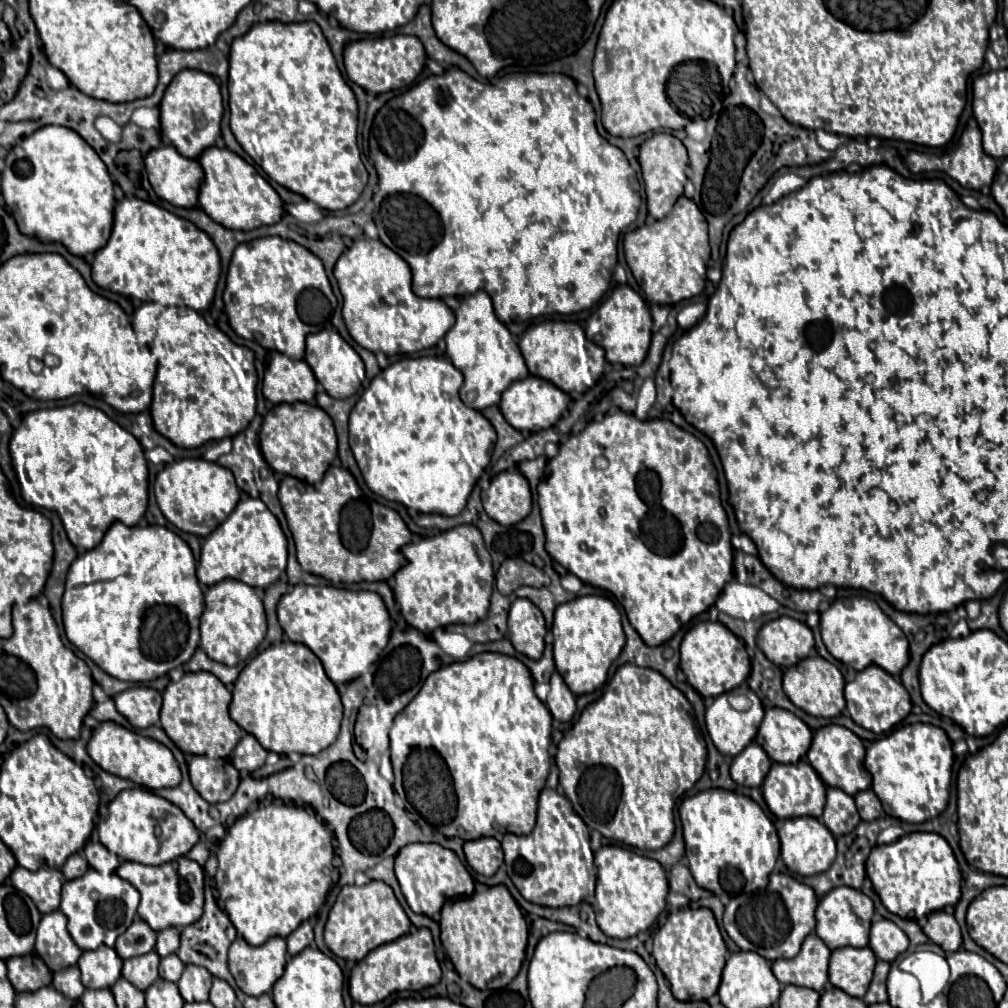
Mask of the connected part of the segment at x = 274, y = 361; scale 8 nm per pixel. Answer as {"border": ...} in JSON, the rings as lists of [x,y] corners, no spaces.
{"border":[[[280,352],[270,354],[270,364],[264,372],[262,392],[272,404],[282,402],[312,402],[318,382],[304,360],[290,360]]]}

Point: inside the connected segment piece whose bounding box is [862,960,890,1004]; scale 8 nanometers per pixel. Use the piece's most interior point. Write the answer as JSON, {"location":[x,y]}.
{"location":[877,992]}

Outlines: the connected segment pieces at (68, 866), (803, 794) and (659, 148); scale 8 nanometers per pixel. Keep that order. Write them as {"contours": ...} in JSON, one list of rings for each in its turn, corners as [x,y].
{"contours":[[[[72,854],[66,864],[62,866],[62,874],[66,880],[72,880],[72,878],[78,878],[80,874],[84,874],[84,870],[88,870],[88,862],[82,854]]],[[[806,760],[798,764],[772,764],[772,770],[766,774],[762,784],[762,794],[768,810],[776,818],[798,818],[798,816],[814,816],[820,818],[826,802],[826,784],[812,770]]],[[[654,134],[640,146],[640,156],[638,156],[640,168],[642,168],[642,178],[644,178],[644,188],[646,188],[646,202],[648,202],[648,214],[656,220],[662,220],[674,206],[676,198],[682,196],[684,184],[686,184],[686,166],[688,166],[688,154],[684,144],[670,136],[670,134]]]]}

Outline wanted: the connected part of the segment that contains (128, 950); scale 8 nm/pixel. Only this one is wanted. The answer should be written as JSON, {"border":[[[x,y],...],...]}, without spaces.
{"border":[[[136,918],[132,926],[116,940],[114,950],[120,954],[120,958],[128,960],[134,956],[148,954],[150,950],[154,950],[154,944],[156,944],[156,932],[146,922]]]}

